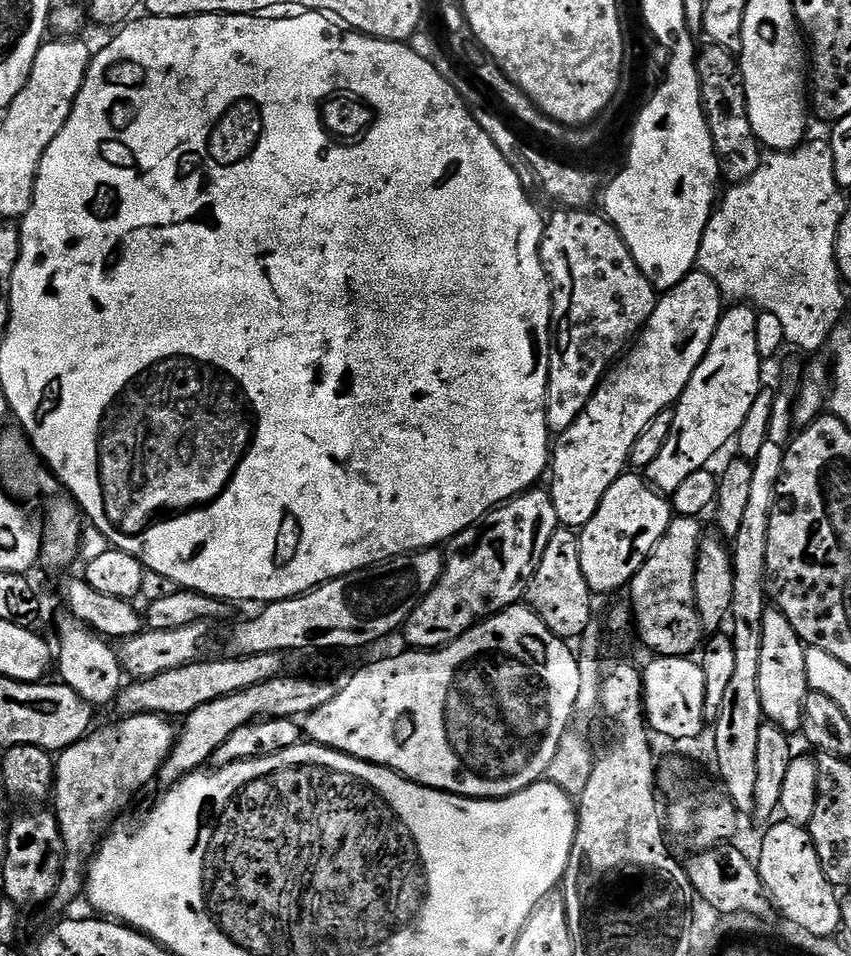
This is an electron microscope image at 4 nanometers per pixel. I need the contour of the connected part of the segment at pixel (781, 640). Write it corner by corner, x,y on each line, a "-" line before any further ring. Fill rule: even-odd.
769,610
762,618
762,659
758,661
758,690
762,710
771,723
787,734
800,732
802,706
810,691
804,673
804,641
798,638
794,626
778,610

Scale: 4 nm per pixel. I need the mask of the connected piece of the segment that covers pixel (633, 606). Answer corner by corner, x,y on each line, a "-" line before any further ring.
676,516
670,522
670,526
666,530
666,534
662,534
662,538
658,542
658,546
654,546
651,556
638,570
638,574
632,579
630,585
630,593
632,592
632,600
630,599
630,616
634,621
634,628
636,624
636,636
638,640
649,647
656,656
686,656
691,657
692,651
699,649
702,644
702,629
700,626
700,619
696,613
696,599
694,598
694,570
696,569
696,559
698,558
698,550
700,549
700,542
702,539
702,531
700,532
701,521
694,516

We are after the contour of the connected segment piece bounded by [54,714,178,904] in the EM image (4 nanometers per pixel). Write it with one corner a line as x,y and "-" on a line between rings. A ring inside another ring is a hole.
138,714
137,716
125,716
119,722
121,724
112,724
109,728
98,729
99,727
97,727
95,730
89,731
88,735
85,736
83,740
78,741
77,744
71,744
69,748
59,753
54,760
56,766
56,778
54,781
54,801
56,800
56,805
54,805
54,811
56,813
56,821
60,827
60,834
64,839
65,856
62,871
60,873
60,885
56,887
55,899
57,901
61,900
64,904
70,903
79,892
81,895
82,889
86,884
86,865
89,863
90,857
95,853
100,841
104,839
106,833
109,831
110,825
108,825
108,823
131,802
136,792
142,791
151,780
155,781
157,777
159,777
161,768
163,768
165,762
168,761
168,756
172,752
172,747
176,745
178,728
177,725
172,725
175,723
167,716
147,716
146,714

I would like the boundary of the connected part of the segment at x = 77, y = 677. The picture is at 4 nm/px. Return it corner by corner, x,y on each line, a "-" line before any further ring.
64,614
60,620
58,668
59,664
59,679
68,684
70,690
77,692
88,704
93,706
111,705
120,695
126,673
120,667
117,649
105,637
93,632
91,628
87,628
82,621
71,614

